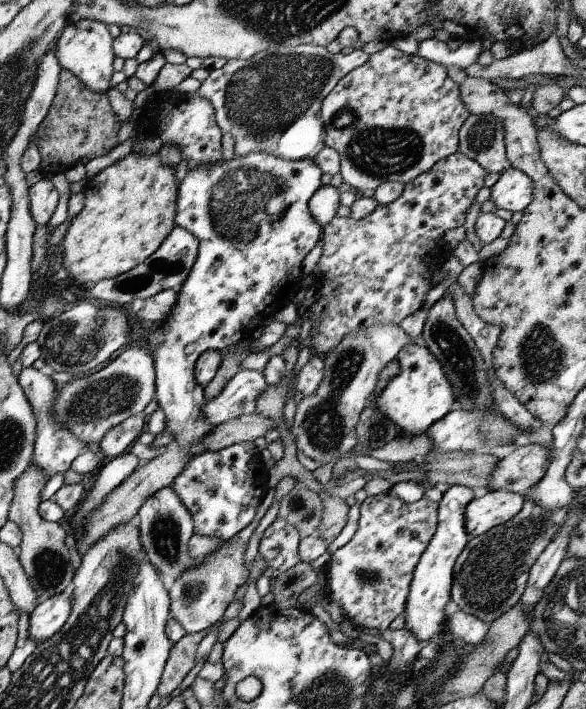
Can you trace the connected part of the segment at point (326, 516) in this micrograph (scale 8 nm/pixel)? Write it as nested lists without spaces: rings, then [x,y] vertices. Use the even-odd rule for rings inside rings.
[[[326,494],[323,497],[322,519],[316,533],[328,542],[336,539],[348,522],[349,511],[346,500]]]

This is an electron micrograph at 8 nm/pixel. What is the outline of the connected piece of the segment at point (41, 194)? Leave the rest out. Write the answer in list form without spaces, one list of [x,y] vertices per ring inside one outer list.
[[[46,177],[29,188],[29,212],[35,225],[47,227],[48,220],[58,206],[58,192]]]

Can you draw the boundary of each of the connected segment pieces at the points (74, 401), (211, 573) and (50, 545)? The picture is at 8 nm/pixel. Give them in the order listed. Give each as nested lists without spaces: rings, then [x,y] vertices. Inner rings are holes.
[[[132,347],[124,350],[103,370],[82,378],[75,377],[60,388],[56,398],[55,418],[79,435],[84,442],[101,442],[120,422],[142,412],[154,396],[154,360],[146,348]]]
[[[268,489],[247,528],[230,538],[221,548],[214,550],[210,556],[202,557],[201,560],[204,560],[204,562],[188,568],[172,584],[169,589],[170,600],[172,600],[170,617],[176,620],[188,635],[199,634],[212,629],[212,626],[224,617],[225,611],[234,600],[236,590],[246,584],[246,581],[252,577],[249,568],[246,567],[246,562],[244,562],[244,553],[246,552],[246,546],[248,546],[248,540],[250,540],[254,530],[256,530],[261,519],[272,505],[274,495],[275,489]]]
[[[35,461],[30,462],[26,472],[22,472],[16,478],[15,497],[11,503],[9,518],[11,522],[18,524],[22,532],[23,540],[18,549],[19,562],[24,572],[28,574],[32,588],[38,592],[38,600],[42,602],[72,587],[72,580],[75,577],[74,566],[71,562],[72,557],[75,556],[70,543],[71,538],[60,524],[43,520],[39,514],[42,489],[50,478],[51,475],[44,474],[40,466],[36,466]]]

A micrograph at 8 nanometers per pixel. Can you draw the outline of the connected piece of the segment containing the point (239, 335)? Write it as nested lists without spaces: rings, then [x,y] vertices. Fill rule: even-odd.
[[[266,150],[262,152],[252,152],[246,156],[234,156],[231,160],[220,158],[216,164],[206,164],[198,166],[196,170],[190,170],[186,174],[182,185],[179,188],[178,214],[176,217],[176,227],[186,228],[192,232],[199,241],[199,250],[195,264],[190,270],[190,276],[186,278],[182,290],[179,291],[181,297],[176,310],[171,318],[166,322],[153,327],[153,332],[148,337],[148,347],[156,358],[156,370],[159,371],[158,385],[156,386],[156,398],[160,408],[166,416],[166,428],[172,432],[174,443],[180,448],[190,448],[190,446],[200,446],[200,442],[206,442],[208,437],[215,432],[212,422],[208,422],[208,416],[204,414],[207,408],[206,392],[199,386],[195,377],[195,363],[206,350],[219,349],[227,350],[229,346],[237,345],[241,341],[252,338],[252,334],[258,328],[264,328],[269,320],[282,311],[288,304],[292,303],[292,298],[300,290],[300,279],[304,275],[302,262],[305,256],[318,244],[322,235],[322,226],[314,220],[310,213],[308,204],[310,198],[320,190],[322,186],[322,175],[324,172],[314,164],[313,159],[283,160],[274,154],[268,154]]]

